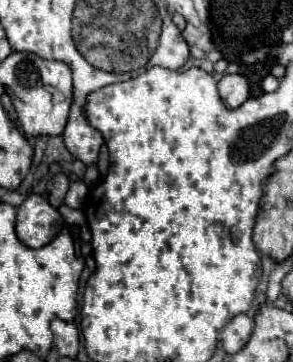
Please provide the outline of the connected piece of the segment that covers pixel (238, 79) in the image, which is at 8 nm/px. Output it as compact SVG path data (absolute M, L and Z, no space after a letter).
M225 73L219 81L219 95L225 103L225 107L235 109L249 97L249 79L239 73Z

